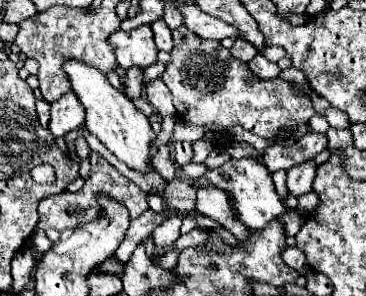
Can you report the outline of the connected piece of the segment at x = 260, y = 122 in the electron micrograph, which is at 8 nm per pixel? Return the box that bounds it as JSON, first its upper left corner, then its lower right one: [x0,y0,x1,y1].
[162,25,316,139]

